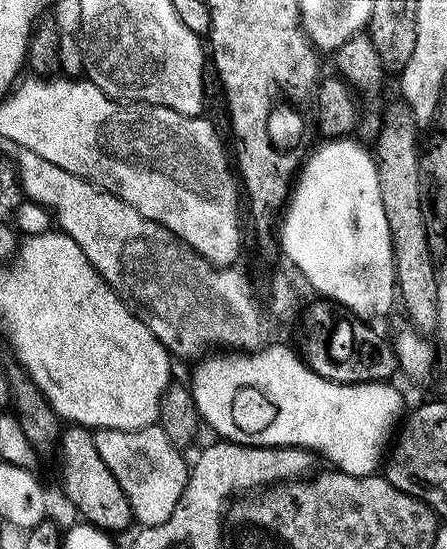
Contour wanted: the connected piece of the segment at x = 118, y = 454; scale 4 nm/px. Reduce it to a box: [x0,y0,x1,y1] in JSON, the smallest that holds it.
[95,426,190,528]

